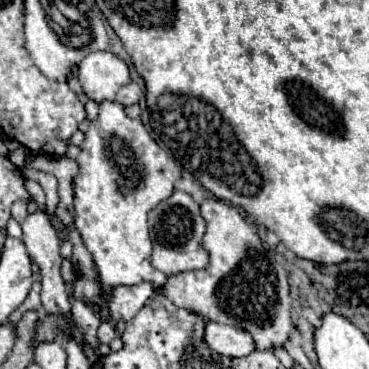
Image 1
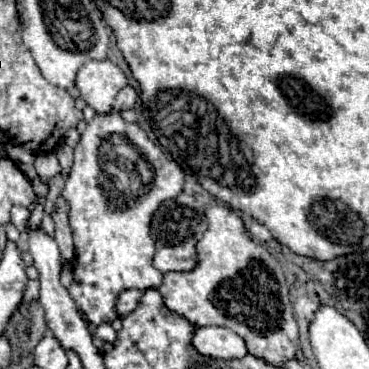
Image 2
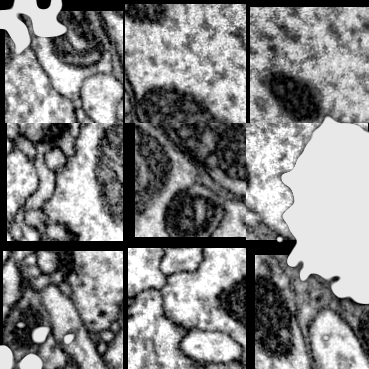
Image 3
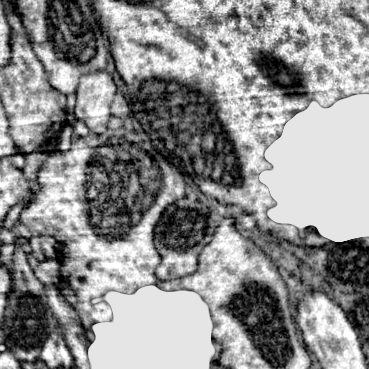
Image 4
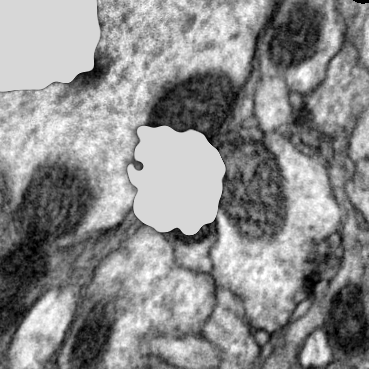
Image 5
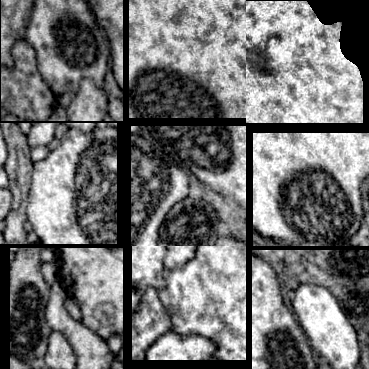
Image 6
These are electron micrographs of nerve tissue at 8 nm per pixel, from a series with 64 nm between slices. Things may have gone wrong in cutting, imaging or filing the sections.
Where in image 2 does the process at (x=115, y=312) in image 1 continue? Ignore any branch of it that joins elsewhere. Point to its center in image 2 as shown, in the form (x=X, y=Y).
(x=127, y=304)

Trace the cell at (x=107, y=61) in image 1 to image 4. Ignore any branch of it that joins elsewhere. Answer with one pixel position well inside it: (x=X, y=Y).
(x=95, y=94)

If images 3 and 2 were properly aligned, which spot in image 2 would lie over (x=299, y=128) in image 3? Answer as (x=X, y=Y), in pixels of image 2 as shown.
(x=305, y=132)

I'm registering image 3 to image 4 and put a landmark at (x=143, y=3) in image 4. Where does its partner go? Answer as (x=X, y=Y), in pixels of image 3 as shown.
(x=146, y=13)

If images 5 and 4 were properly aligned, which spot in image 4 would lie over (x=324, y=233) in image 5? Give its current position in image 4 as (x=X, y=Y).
(x=45, y=236)

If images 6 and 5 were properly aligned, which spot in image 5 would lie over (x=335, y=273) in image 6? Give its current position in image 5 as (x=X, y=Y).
(x=42, y=272)

